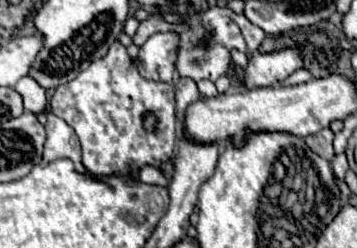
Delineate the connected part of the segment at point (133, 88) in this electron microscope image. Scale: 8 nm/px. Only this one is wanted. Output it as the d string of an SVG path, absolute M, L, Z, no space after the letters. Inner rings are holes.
M115 41L113 47L109 47L107 55L93 61L85 71L81 71L73 81L63 83L55 89L51 97L51 111L65 119L77 133L83 149L83 165L87 171L95 177L105 177L113 173L129 175L143 165L159 167L163 161L171 159L173 147L175 147L175 93L169 83L153 83L139 75L135 61L127 55L125 47ZM145 111L153 111L157 115L157 131L145 131L141 127L141 115Z

